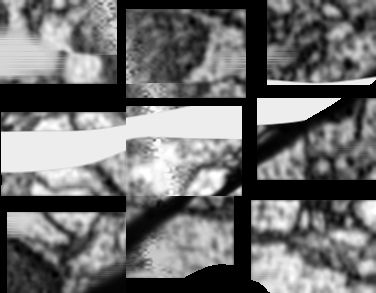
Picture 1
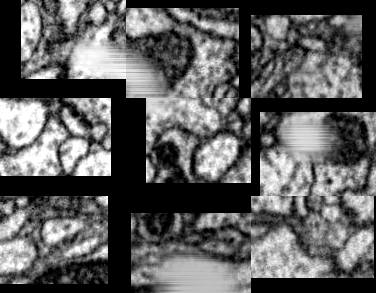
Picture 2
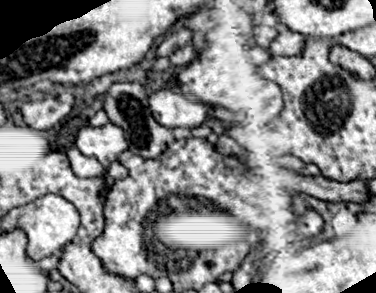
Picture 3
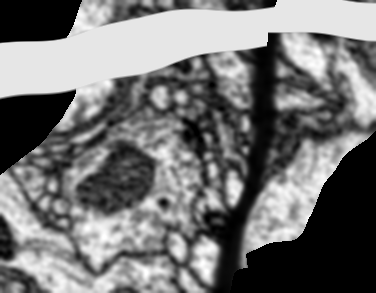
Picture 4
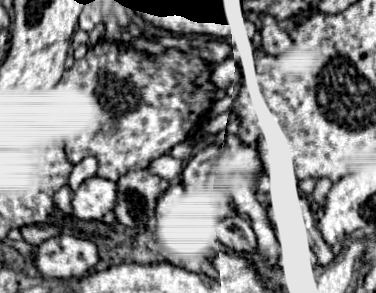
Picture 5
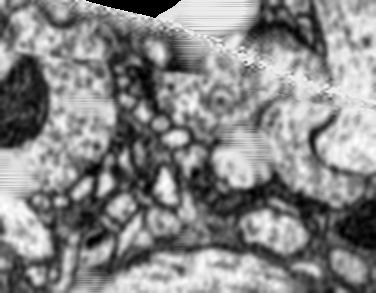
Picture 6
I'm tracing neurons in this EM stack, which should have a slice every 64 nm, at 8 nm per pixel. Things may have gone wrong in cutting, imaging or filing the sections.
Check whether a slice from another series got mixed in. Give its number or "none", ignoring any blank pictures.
none

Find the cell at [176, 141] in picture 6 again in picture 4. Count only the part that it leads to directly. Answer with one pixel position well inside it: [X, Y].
[212, 171]

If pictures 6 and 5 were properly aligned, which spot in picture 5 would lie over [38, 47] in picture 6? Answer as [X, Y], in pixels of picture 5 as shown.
[361, 28]

